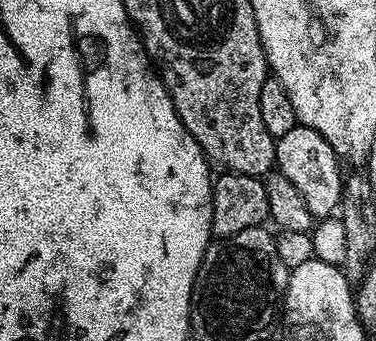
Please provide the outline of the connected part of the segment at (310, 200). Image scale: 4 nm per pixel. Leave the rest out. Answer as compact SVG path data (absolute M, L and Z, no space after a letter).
M299 126L288 130L288 134L277 137L274 145L274 159L277 171L304 198L304 204L316 218L330 218L339 211L342 202L342 181L344 168L338 165L339 153L316 130Z

